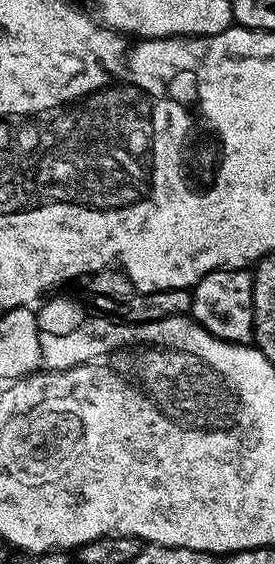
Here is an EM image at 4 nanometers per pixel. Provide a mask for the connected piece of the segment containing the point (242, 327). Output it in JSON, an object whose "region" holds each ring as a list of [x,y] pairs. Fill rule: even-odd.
{"region":[[[249,268],[217,269],[193,286],[189,316],[216,339],[249,345],[254,339],[254,275]]]}

